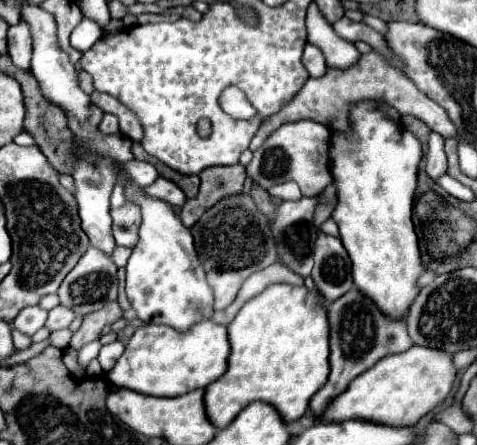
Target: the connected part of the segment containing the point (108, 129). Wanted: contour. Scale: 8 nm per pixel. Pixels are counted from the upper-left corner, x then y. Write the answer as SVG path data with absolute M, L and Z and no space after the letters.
M104 114L104 118L102 118L102 122L100 122L100 126L98 126L104 134L116 134L116 132L120 132L118 130L118 118L114 116L114 114Z

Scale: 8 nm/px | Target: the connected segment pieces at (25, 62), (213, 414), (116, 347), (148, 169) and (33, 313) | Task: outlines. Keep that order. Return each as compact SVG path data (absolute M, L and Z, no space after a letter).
M20 20L20 24L8 28L8 54L18 68L22 68L24 72L30 72L32 36L30 36L28 24L22 20Z
M270 284L270 288L254 296L254 300L248 300L228 326L228 338L232 346L228 370L206 386L206 412L212 424L216 428L226 428L252 400L270 402L274 408L278 408L286 422L298 420L306 412L314 392L318 392L318 388L322 388L322 384L328 380L328 332L328 310L316 290L308 290L306 286Z
M118 340L112 342L112 344L102 346L102 350L100 350L100 354L98 354L98 362L100 362L102 370L108 372L108 370L114 366L114 362L122 356L122 352L124 352L124 344L118 342Z
M140 160L126 162L126 172L130 174L130 178L132 178L140 188L150 186L150 184L158 178L156 168L154 168L150 162L140 162Z
M28 306L14 318L12 326L22 334L32 336L44 326L44 322L46 322L46 310L42 310L40 306Z

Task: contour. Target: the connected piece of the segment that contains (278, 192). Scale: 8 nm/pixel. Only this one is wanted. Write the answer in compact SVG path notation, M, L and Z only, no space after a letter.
M284 182L284 184L278 184L278 186L270 188L268 192L270 192L270 196L282 198L282 200L300 200L300 198L302 198L300 188L296 186L296 182Z

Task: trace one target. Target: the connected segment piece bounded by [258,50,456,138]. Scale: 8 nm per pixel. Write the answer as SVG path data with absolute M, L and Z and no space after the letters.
M368 52L362 54L360 60L350 66L348 70L336 70L336 68L328 68L328 72L322 78L308 78L308 82L302 86L302 90L296 94L296 98L292 98L292 102L288 102L280 114L272 116L270 120L266 120L262 124L262 128L258 130L258 138L266 138L270 136L274 130L278 130L282 124L286 122L296 122L296 120L316 120L320 124L326 124L330 130L340 130L340 132L350 132L350 108L356 102L366 102L366 100L376 100L376 102L384 102L388 106L392 106L400 116L414 116L418 120L422 120L432 132L438 132L444 138L450 138L456 134L454 124L450 122L450 118L446 116L446 110L440 108L436 102L432 102L426 94L422 94L406 76L404 72L400 72L398 68L394 68L392 64L388 64L380 52Z

